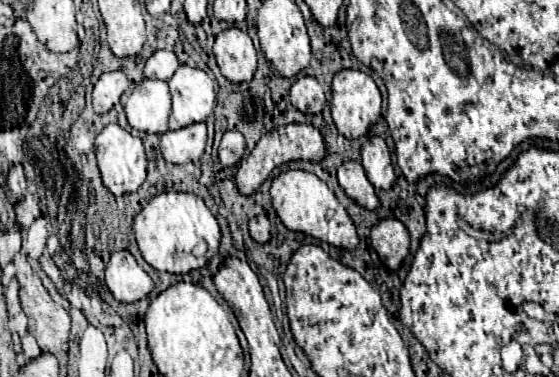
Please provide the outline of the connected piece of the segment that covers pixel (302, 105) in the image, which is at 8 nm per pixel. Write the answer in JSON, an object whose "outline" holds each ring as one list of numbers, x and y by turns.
{"outline":[[301,74,291,86,291,102,303,114,319,114,325,104,323,86,313,76]]}

